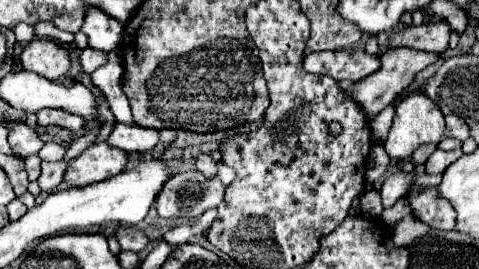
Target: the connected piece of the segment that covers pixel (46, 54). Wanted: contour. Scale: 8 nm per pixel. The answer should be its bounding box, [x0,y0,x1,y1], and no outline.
[21,38,71,80]

